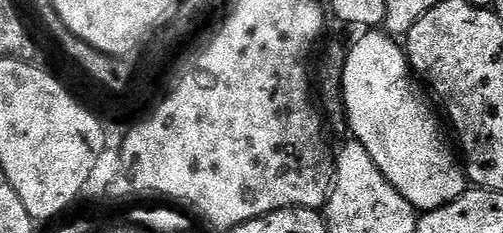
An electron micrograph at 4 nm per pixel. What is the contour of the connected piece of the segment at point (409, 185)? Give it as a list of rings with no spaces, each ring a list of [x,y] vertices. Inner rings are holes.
[[[370,30],[359,36],[362,37],[351,46],[350,52],[348,48],[345,53],[342,65],[342,107],[349,131],[354,131],[353,139],[366,147],[372,162],[376,162],[384,178],[388,178],[394,189],[419,213],[434,212],[437,208],[459,200],[468,190],[465,167],[456,156],[454,161],[454,156],[446,145],[446,136],[438,125],[437,114],[430,109],[429,102],[414,85],[415,77],[403,45],[382,30]]]

